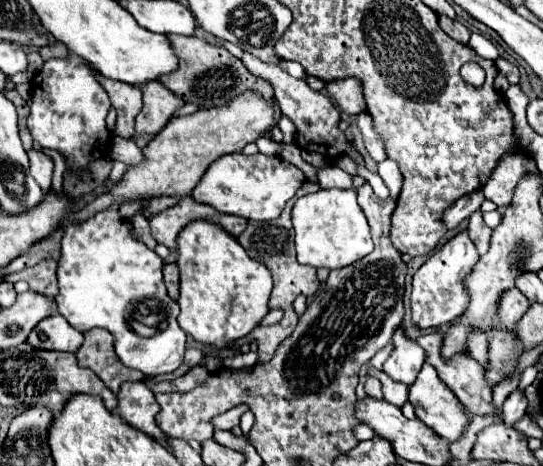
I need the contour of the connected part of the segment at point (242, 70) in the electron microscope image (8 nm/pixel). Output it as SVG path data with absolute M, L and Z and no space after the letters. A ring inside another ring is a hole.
M167 35L167 39L179 59L179 67L169 75L161 75L159 83L163 83L171 93L181 97L185 103L193 103L199 109L213 109L227 105L243 91L257 91L263 95L263 99L273 99L273 85L267 79L251 75L243 61L233 57L225 47L211 45L199 37Z

